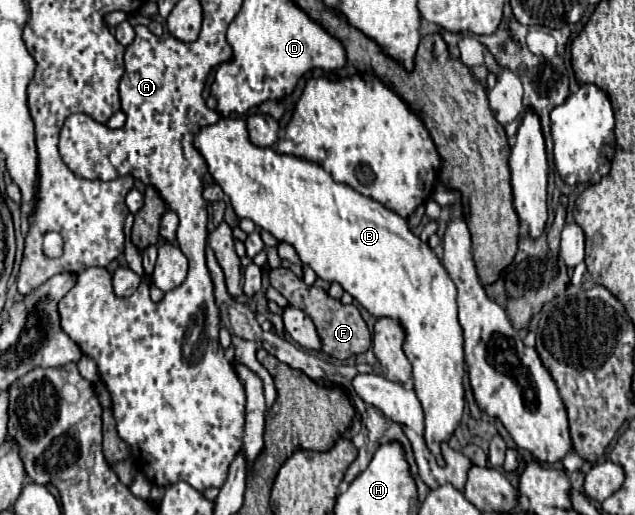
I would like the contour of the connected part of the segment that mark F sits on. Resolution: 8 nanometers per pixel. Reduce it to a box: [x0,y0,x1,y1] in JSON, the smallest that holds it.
[269,267,371,359]

